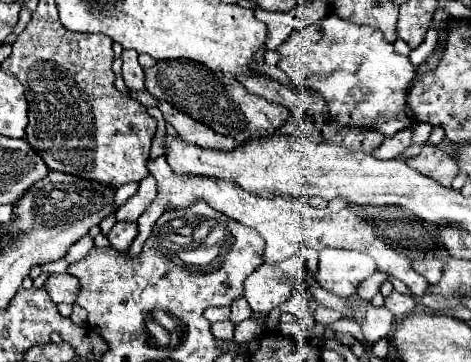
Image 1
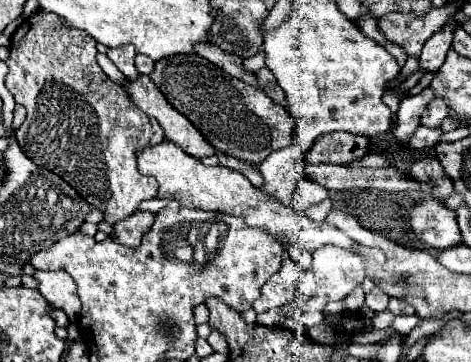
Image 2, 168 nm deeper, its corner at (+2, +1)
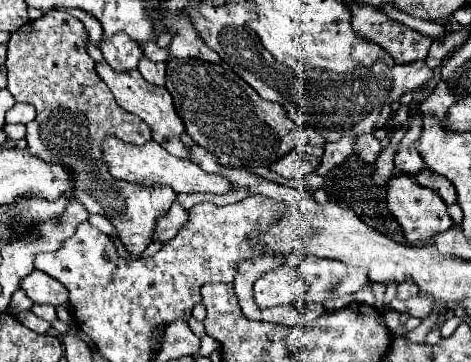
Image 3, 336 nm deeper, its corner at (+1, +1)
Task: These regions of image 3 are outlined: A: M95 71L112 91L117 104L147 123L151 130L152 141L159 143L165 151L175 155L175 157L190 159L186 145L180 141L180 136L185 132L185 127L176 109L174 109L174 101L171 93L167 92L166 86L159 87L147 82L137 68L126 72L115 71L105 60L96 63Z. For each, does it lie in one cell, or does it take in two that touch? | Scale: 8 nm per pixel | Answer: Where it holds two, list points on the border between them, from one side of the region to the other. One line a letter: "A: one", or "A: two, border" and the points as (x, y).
A: one

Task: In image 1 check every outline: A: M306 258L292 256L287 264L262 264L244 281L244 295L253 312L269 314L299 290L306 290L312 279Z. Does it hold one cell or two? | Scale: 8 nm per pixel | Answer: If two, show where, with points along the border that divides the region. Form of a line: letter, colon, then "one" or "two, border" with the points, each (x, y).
A: one

